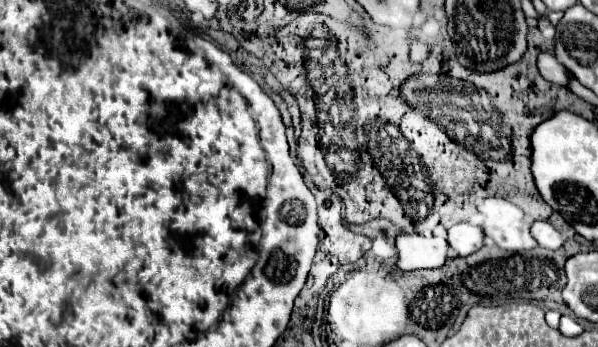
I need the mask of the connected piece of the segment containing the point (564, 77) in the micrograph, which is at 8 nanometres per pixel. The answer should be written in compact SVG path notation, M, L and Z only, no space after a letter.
M541 52L537 56L537 68L541 72L541 76L553 84L559 84L559 86L569 86L569 80L571 80L571 72L557 62L557 58L549 52Z

